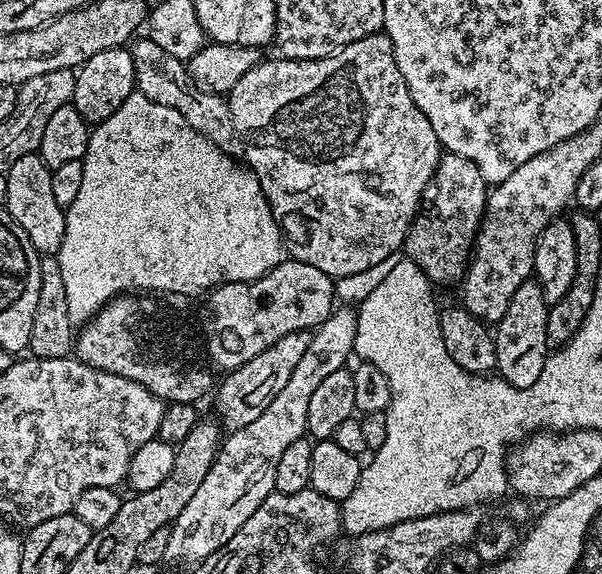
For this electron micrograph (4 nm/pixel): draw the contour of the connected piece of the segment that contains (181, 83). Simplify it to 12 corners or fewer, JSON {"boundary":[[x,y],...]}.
{"boundary":[[155,40],[131,46],[136,93],[167,104],[224,154],[244,155],[228,101],[199,92]]}

